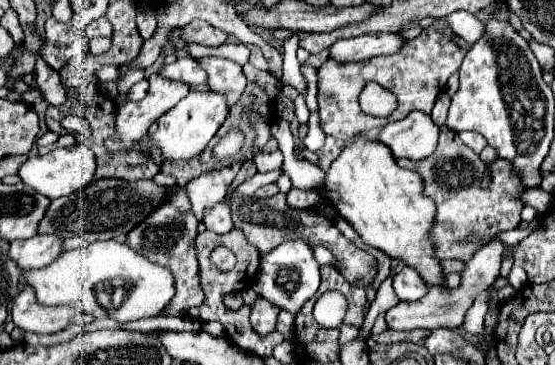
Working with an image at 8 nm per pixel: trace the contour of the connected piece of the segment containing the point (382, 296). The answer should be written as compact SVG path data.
M391 269L391 274L381 285L379 286L379 291L377 291L377 297L375 297L375 301L371 303L371 307L369 307L369 315L367 315L367 319L365 319L365 325L363 325L363 331L359 331L359 335L361 335L361 339L367 339L369 337L369 331L371 331L371 327L373 327L373 321L375 321L375 317L379 315L379 313L383 313L383 311L389 311L391 307L395 307L397 303L399 303L399 299L395 297L395 293L393 293L392 287L392 273L394 269Z

